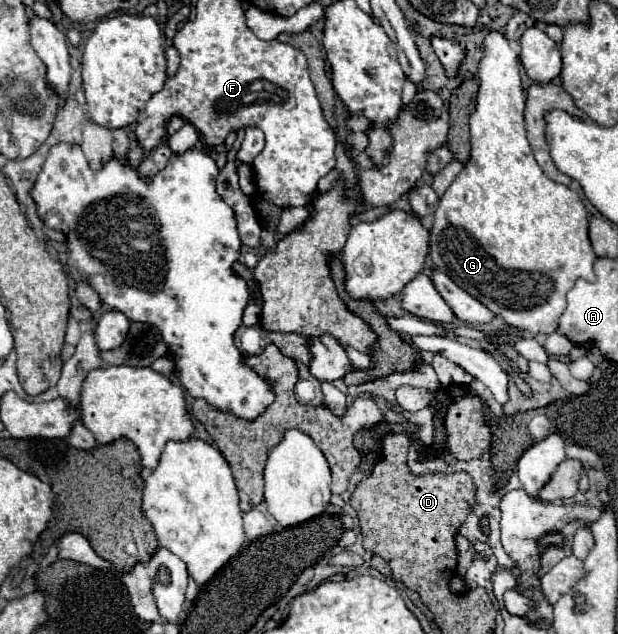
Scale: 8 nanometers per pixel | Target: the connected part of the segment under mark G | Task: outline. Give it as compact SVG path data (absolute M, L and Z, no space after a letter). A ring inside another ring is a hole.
M489 32L485 36L485 56L479 66L477 108L469 118L471 158L441 196L435 210L429 256L457 286L483 302L507 324L531 334L551 334L557 330L557 320L565 310L565 294L573 284L579 278L595 280L593 262L597 256L589 242L589 212L579 200L579 194L549 180L535 162L525 134L523 108L525 92L521 88L519 58L503 34Z

